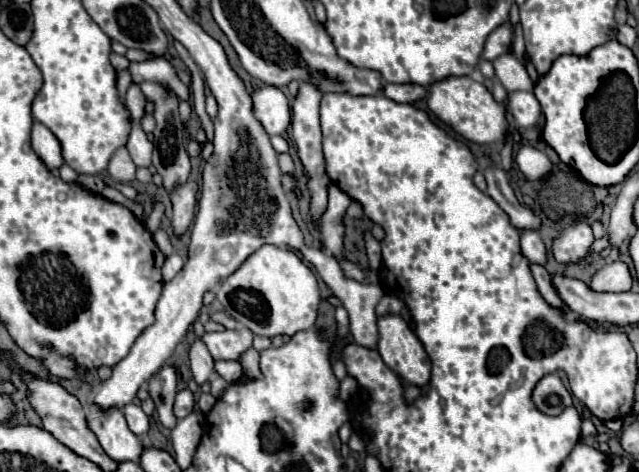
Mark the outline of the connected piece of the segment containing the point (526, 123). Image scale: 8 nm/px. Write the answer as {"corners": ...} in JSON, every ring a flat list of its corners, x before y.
{"corners":[[511,92,509,110,519,128,541,132,541,104,531,92]]}

